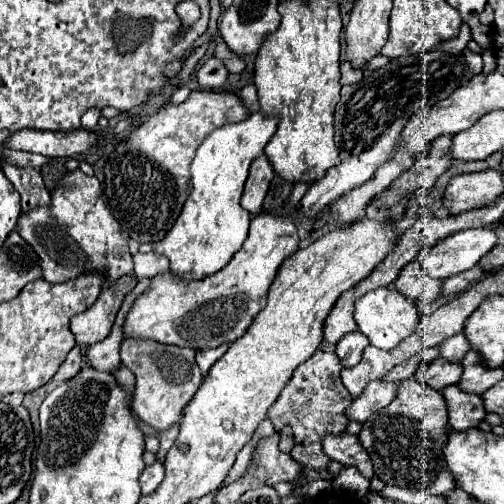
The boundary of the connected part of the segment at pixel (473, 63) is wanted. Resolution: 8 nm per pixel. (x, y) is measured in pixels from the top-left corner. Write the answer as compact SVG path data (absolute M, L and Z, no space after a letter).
M467 49L465 57L466 63L469 66L469 68L473 71L473 73L480 74L483 68L482 56Z

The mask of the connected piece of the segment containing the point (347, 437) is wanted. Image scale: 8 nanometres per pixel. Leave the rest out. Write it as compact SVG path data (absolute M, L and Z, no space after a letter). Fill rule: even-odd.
M338 434L338 436L324 436L324 454L330 460L340 462L342 466L352 466L356 470L360 470L360 474L364 478L372 478L372 462L368 458L368 454L364 452L358 436L352 434Z

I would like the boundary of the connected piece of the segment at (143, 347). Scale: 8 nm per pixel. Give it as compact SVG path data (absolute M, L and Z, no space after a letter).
M124 340L120 348L120 358L126 368L136 376L136 396L132 410L146 426L156 432L164 432L174 424L180 424L184 408L194 398L202 384L202 372L194 360L194 350L164 346L152 340Z

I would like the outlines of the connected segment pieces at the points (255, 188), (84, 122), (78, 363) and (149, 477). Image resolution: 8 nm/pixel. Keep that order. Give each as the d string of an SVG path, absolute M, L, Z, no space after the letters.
M264 154L258 156L250 166L250 176L246 180L244 194L242 194L242 200L240 200L244 210L248 210L250 214L260 212L262 200L264 200L268 188L270 188L272 178L274 178L274 170L272 170L268 158Z
M91 108L87 110L81 118L81 126L84 129L93 129L98 124L98 120L101 117L101 110L98 108Z
M74 346L74 348L68 352L66 360L62 362L60 370L54 374L54 380L56 380L56 382L66 382L66 380L74 378L74 376L80 372L80 368L82 368L82 354L80 354L80 346Z
M156 462L152 466L146 466L142 476L140 476L142 494L152 494L162 480L164 480L164 466L160 462Z

